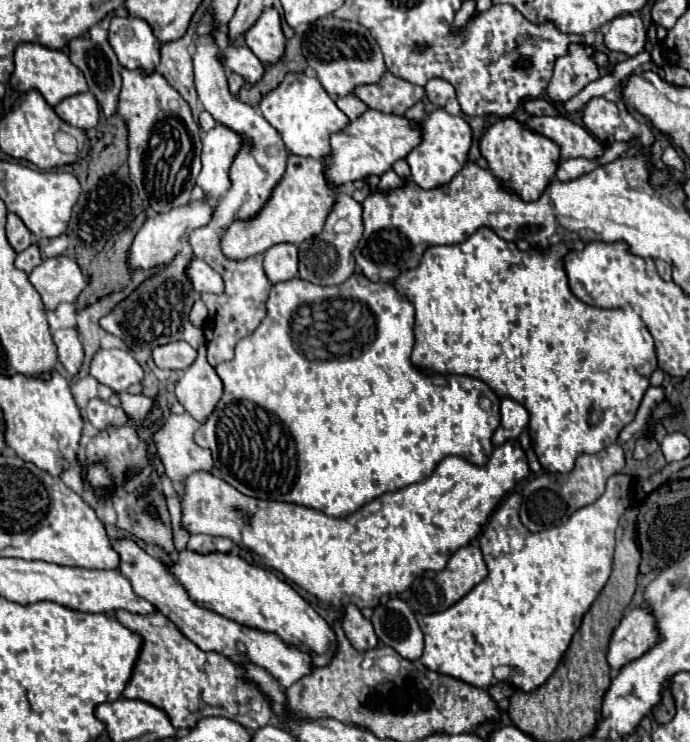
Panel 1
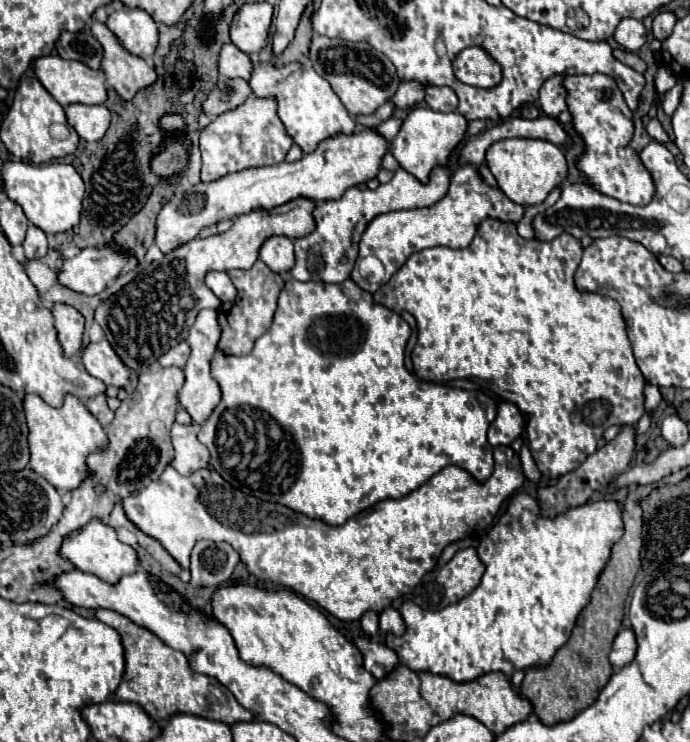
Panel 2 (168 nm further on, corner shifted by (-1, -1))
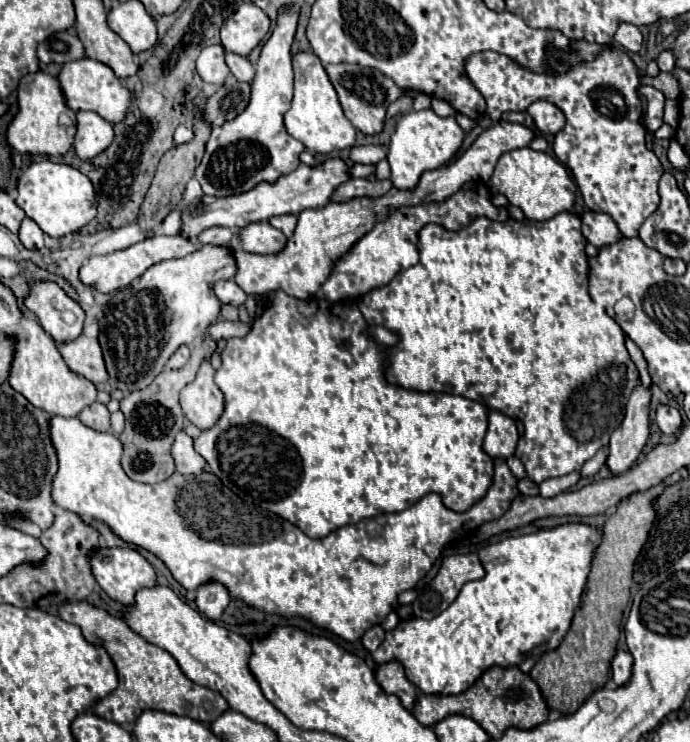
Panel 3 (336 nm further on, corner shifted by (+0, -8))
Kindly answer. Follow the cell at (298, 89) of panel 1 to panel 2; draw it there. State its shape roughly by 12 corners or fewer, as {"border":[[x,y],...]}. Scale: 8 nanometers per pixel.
{"border":[[253,63],[287,133],[311,153],[353,119],[311,65]]}

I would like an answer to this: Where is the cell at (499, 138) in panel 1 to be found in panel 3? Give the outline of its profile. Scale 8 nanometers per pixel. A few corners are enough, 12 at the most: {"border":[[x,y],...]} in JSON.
{"border":[[528,146],[500,156],[490,190],[528,220],[574,204],[554,156]]}

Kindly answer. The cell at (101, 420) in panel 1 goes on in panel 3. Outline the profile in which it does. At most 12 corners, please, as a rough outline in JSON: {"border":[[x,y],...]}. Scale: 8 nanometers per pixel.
{"border":[[94,402],[78,414],[86,426],[110,432],[110,412]]}

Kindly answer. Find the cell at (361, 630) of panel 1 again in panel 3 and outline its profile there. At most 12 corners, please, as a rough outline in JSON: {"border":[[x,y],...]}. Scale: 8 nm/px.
{"border":[[398,660],[376,668],[376,682],[412,710],[416,688]]}

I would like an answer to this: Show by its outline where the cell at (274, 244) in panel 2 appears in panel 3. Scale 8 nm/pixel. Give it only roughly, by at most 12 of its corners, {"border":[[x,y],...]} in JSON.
{"border":[[254,222],[240,232],[242,250],[282,252],[286,236],[268,222]]}

